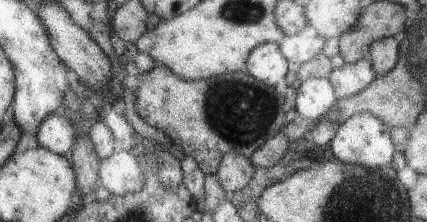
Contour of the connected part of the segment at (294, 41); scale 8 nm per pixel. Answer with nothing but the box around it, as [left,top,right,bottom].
[278,31,324,67]

